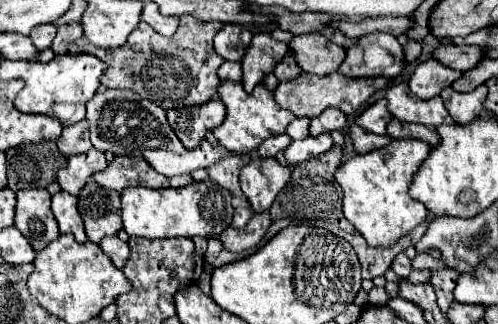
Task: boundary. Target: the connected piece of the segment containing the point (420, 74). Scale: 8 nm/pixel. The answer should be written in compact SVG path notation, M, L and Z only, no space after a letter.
M429 58L417 64L417 68L413 70L409 78L409 88L417 98L429 100L439 96L441 90L451 86L451 82L455 82L459 76L461 76L459 70L449 70L435 58Z

